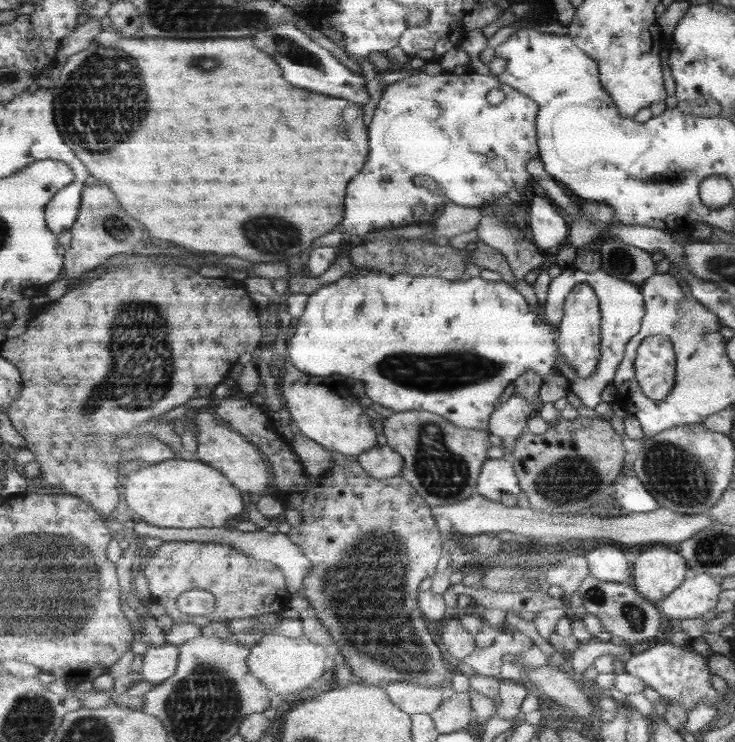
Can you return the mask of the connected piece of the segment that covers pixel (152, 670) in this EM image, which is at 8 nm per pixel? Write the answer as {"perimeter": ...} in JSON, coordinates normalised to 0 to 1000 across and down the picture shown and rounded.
{"perimeter":[[[224,868],[201,873],[196,881],[196,916],[207,922],[216,922],[234,914],[245,898],[248,875],[244,869]]]}

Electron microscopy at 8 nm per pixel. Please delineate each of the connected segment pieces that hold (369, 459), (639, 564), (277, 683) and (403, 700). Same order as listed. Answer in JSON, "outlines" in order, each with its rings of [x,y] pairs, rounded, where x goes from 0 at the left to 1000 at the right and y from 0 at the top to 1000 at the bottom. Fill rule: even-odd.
{"outlines":[[[[531,601],[506,604],[490,616],[493,629],[506,642],[514,646],[528,646],[548,640],[551,619],[547,612]]],[[[884,739],[869,744],[860,760],[860,786],[875,806],[894,815],[931,784],[935,765],[928,748]]],[[[367,854],[359,857],[343,875],[339,887],[343,906],[363,920],[365,927],[373,934],[386,939],[390,935],[411,934],[416,929],[437,920],[437,914],[444,906],[444,899],[453,891],[446,881],[444,871],[435,871],[416,856],[408,860],[395,860],[386,854]]],[[[555,918],[532,919],[525,925],[533,943],[555,962],[590,962],[608,945],[614,931],[607,926],[582,926]]]]}

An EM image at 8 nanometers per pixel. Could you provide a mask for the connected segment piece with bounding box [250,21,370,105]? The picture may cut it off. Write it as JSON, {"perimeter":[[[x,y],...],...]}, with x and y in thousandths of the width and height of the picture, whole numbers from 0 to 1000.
{"perimeter":[[[381,28],[376,34],[370,34],[367,39],[346,44],[340,51],[344,53],[352,67],[370,73],[376,78],[376,84],[381,84],[381,89],[386,89],[386,102],[400,116],[430,121],[431,125],[445,127],[450,131],[469,132],[493,142],[503,137],[495,101],[486,102],[471,86],[465,86],[446,65],[441,65],[438,59],[424,54],[397,28]]]}

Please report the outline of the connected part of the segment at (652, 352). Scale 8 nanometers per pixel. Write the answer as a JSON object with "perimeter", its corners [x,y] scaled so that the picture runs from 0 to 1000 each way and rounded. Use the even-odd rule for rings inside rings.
{"perimeter":[[[887,451],[876,456],[861,485],[864,509],[879,535],[906,538],[917,522],[920,478],[910,454]]]}

